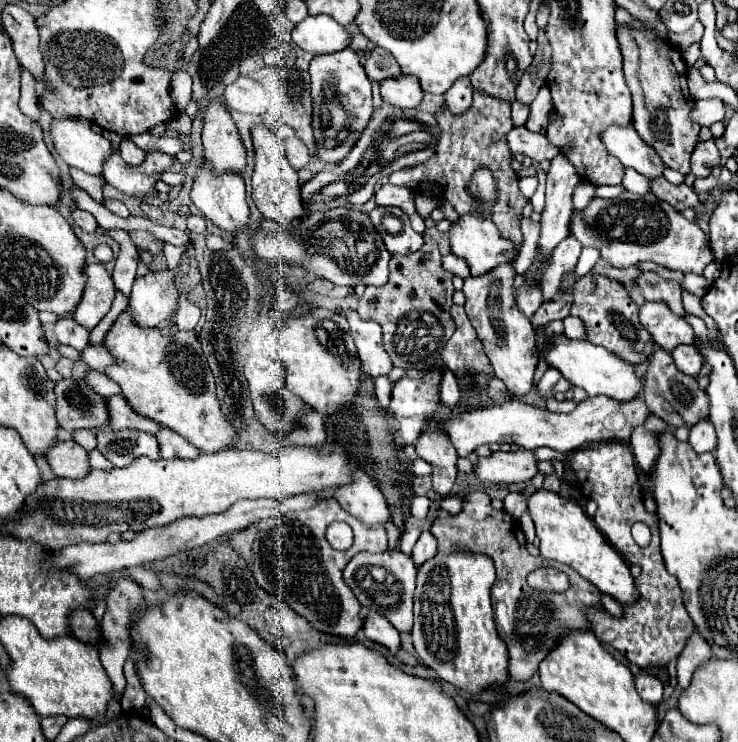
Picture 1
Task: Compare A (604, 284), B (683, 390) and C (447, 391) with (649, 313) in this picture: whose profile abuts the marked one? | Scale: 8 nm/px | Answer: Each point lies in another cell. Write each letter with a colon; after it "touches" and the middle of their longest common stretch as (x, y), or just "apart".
A: touches (646, 328)
B: touches (664, 349)
C: apart

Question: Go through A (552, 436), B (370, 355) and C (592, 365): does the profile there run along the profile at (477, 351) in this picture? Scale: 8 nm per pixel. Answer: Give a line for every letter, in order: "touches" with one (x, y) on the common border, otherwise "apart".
A: apart
B: apart
C: apart

